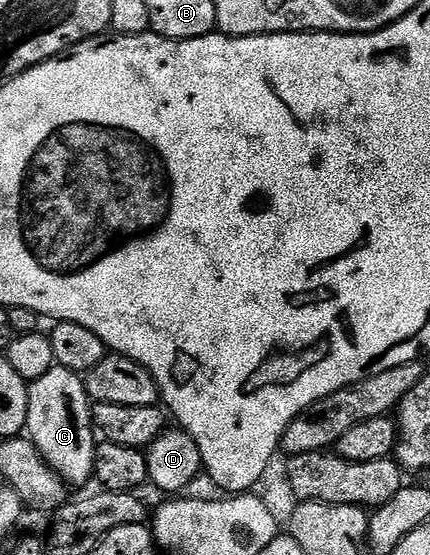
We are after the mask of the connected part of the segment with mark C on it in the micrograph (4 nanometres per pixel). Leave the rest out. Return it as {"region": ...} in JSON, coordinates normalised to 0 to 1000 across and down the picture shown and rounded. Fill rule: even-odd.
{"region":[[[119,661],[105,676],[65,690],[60,789],[167,881],[212,872],[219,863],[228,784],[214,760],[214,737],[195,683],[163,665]]]}

